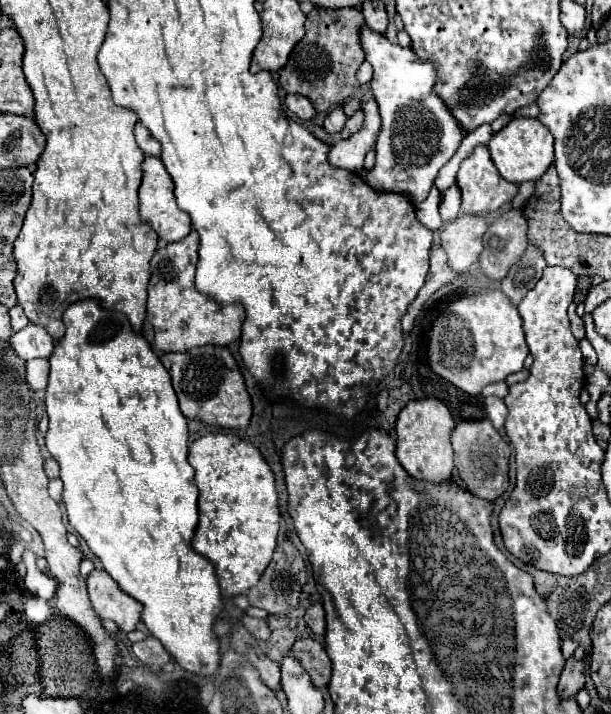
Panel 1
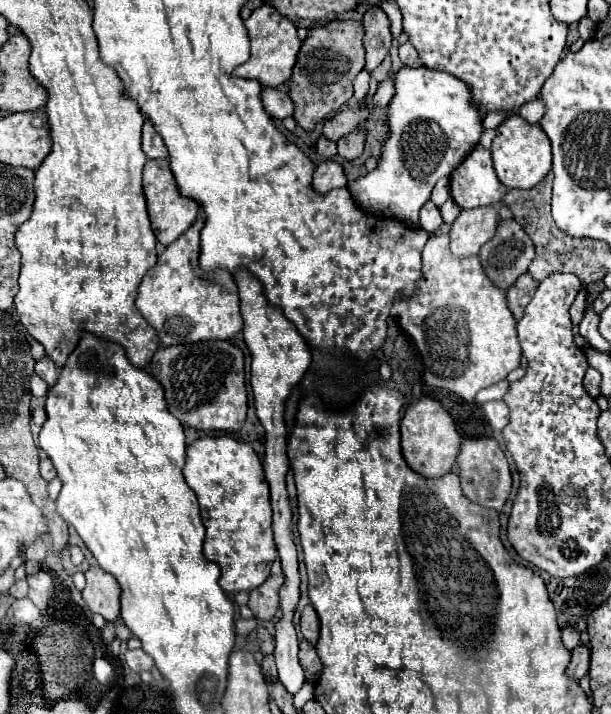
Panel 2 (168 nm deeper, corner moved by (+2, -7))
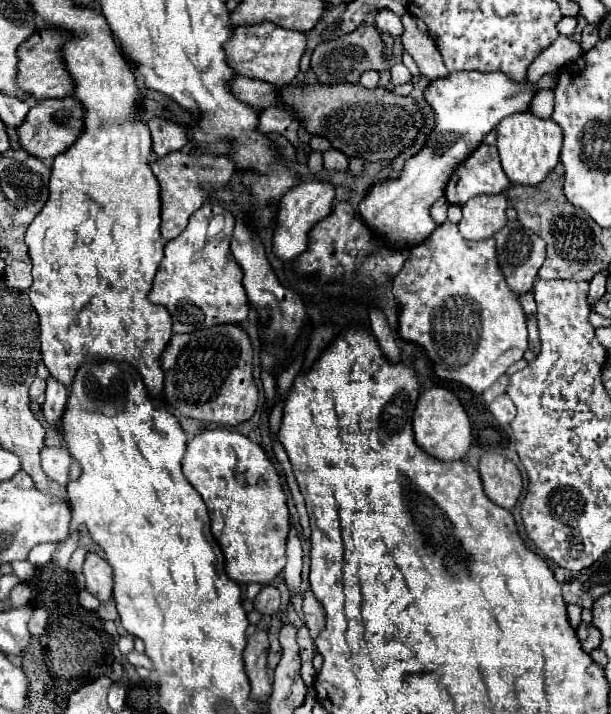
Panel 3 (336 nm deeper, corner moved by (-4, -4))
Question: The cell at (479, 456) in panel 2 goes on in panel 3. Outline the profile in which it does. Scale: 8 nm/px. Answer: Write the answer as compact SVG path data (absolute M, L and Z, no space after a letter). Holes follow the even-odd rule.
M486 453L480 459L478 471L482 475L486 495L496 505L512 511L522 493L522 477L518 467L498 453Z

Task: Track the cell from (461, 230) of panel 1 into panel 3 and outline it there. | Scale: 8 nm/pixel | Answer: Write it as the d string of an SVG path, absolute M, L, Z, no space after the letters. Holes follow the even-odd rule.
M504 193L480 195L478 199L470 199L470 203L462 205L464 215L458 223L462 237L476 241L498 233L508 221L506 207L508 207L508 197Z

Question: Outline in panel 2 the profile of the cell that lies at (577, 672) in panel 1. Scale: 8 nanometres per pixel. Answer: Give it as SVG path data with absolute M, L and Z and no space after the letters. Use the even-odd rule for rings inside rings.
M576 646L572 650L572 660L566 668L566 674L578 682L588 674L588 666L590 666L590 650L586 646Z

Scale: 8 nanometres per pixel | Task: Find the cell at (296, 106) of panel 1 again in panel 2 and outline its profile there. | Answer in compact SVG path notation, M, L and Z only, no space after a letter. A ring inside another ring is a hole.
M264 88L262 102L272 118L284 120L284 118L290 118L294 114L294 102L290 100L290 96L276 90L276 88Z

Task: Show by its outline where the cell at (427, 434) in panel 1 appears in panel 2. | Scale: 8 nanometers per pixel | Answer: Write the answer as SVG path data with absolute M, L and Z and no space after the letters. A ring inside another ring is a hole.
M422 396L418 402L410 404L400 422L400 434L402 456L416 474L422 474L424 478L438 478L452 470L462 438L456 432L452 416L436 400Z

